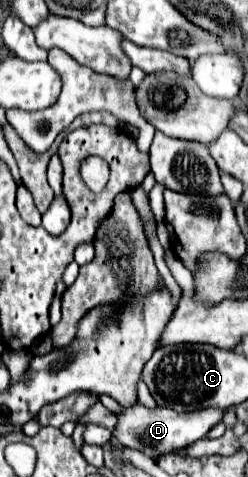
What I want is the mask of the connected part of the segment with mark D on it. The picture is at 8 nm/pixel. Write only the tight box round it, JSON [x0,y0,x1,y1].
[112,401,226,459]

